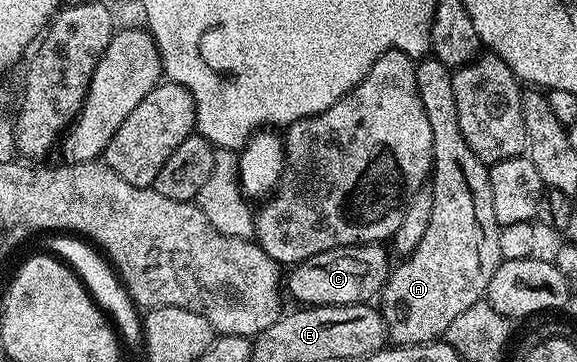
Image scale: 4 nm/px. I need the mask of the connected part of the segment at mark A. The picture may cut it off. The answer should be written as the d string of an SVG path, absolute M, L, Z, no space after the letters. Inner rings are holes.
M425 56L416 62L416 83L422 100L422 108L430 120L432 129L432 211L430 224L426 224L426 236L412 254L403 259L400 267L393 269L378 295L378 306L388 327L387 341L392 346L427 346L447 335L454 316L466 312L470 304L481 301L487 295L490 276L500 267L500 232L502 227L494 216L494 196L490 196L488 166L466 144L462 128L458 128L458 110L452 87L453 71L436 58ZM472 190L480 190L480 214L476 211L476 198Z

